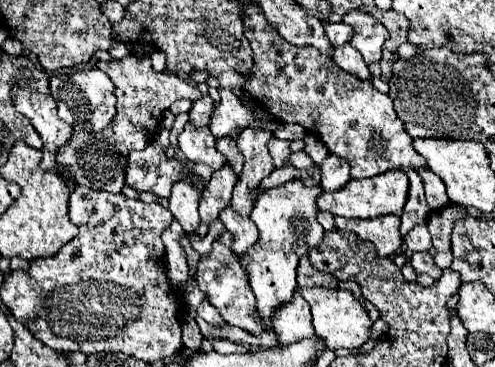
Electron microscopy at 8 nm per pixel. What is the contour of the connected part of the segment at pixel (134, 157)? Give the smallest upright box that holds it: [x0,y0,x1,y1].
[126,140,184,196]

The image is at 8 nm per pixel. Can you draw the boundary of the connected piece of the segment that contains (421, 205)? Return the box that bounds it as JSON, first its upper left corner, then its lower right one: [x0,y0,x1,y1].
[400,170,430,236]

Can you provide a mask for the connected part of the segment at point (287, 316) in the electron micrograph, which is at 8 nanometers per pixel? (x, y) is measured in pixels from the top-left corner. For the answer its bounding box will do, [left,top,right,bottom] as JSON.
[272,290,314,346]

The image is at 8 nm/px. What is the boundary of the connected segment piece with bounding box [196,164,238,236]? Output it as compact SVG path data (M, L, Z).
M224 164L220 170L216 170L210 178L210 182L204 186L202 200L200 200L200 226L198 234L204 236L210 222L218 218L218 214L230 204L232 198L232 188L238 182L238 174L232 174L232 166Z

